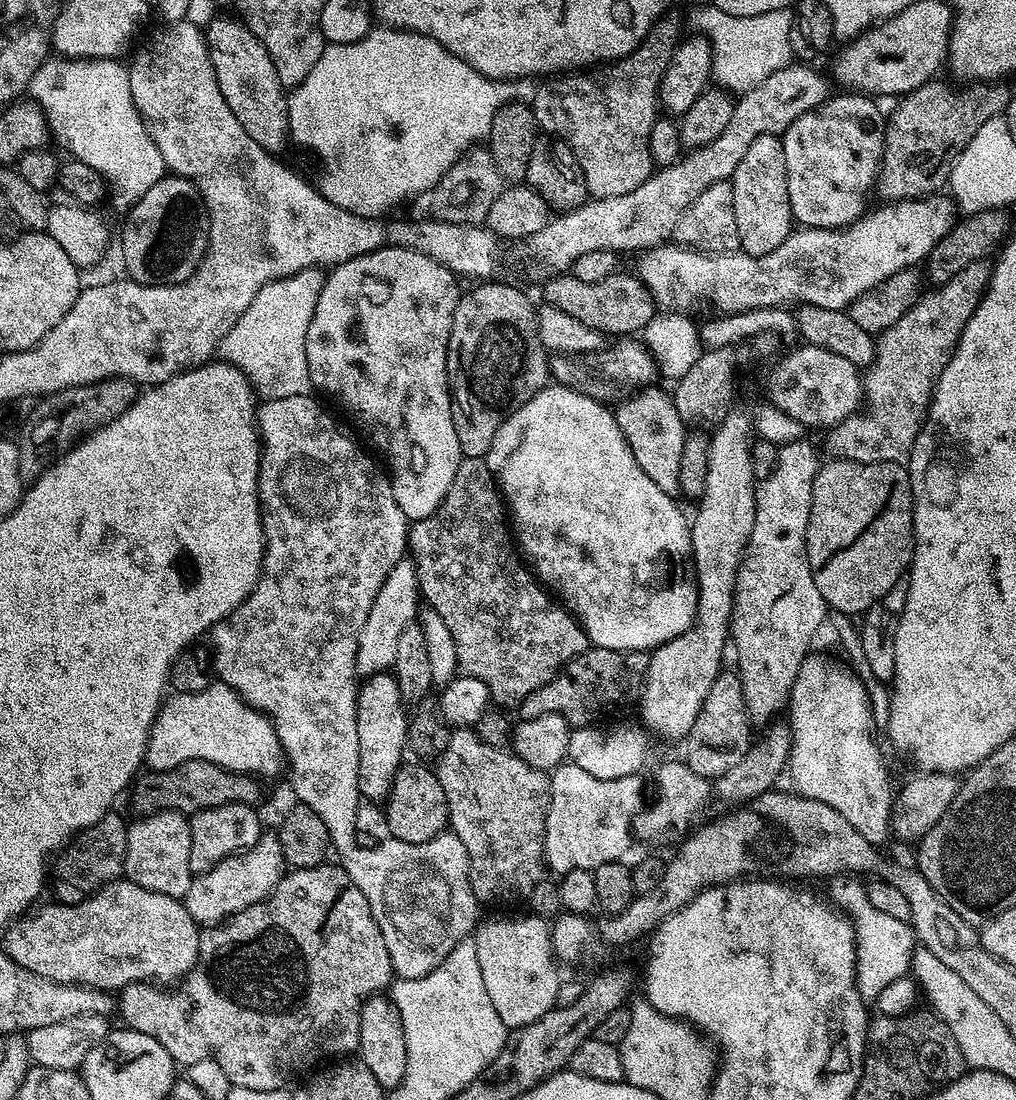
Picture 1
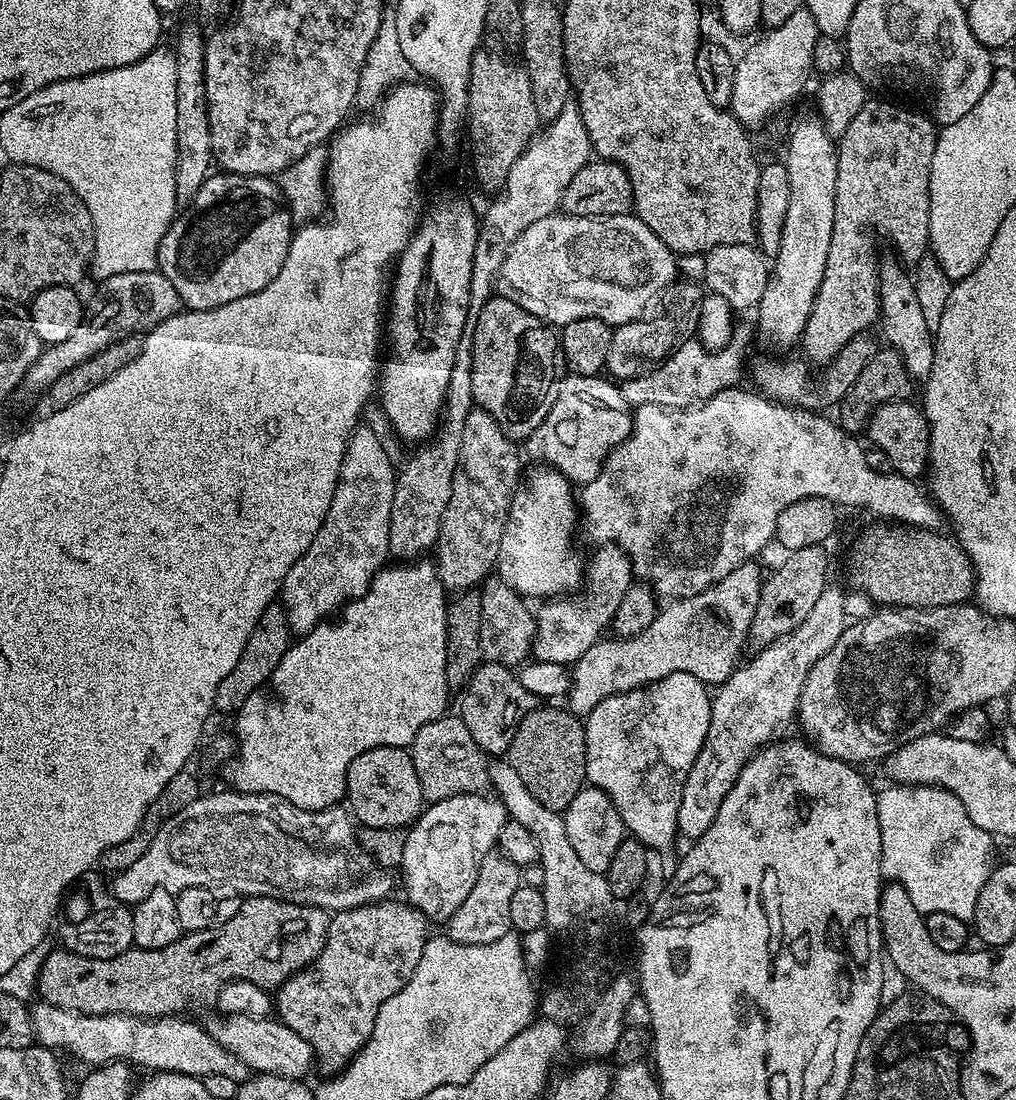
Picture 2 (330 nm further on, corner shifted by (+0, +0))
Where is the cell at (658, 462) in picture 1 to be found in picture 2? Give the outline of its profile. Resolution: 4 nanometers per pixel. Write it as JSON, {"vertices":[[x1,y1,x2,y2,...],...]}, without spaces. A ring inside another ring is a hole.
{"vertices":[[568,374,561,379,546,418,528,436,526,447,532,456,545,456,545,461,555,465,573,485,583,486,600,473,608,453,632,431,633,415,633,409,611,379]]}

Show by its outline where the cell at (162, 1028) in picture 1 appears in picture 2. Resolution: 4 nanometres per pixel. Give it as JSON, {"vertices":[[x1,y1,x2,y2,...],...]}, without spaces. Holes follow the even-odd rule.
{"vertices":[[396,898,348,908,331,917,324,949,307,968,296,972,280,985,274,996,275,1015,280,1023,294,1030,294,1034,310,1042,315,1059,319,1061,318,1068,332,1072,330,1074,343,1072,371,1040,382,1002,394,998,394,994,398,994,398,990,402,990,402,986,406,986,414,974,422,958,424,943,430,938,428,928,429,921,424,919,418,909,407,902,399,904]]}

